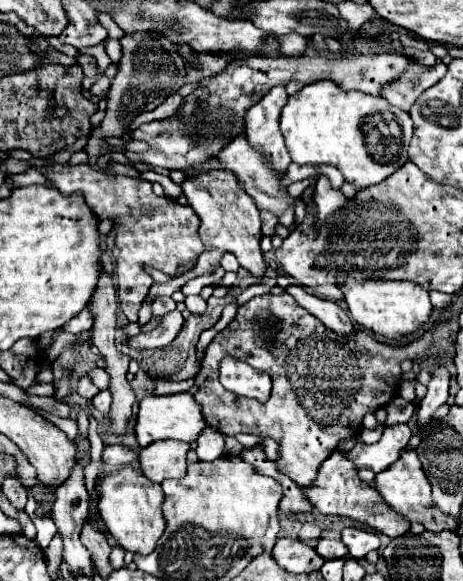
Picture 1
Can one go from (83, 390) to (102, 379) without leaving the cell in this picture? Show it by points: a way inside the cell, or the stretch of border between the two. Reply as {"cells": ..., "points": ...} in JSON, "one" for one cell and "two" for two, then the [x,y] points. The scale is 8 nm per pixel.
{"cells":"two","points":[[87,375],[100,392]]}

